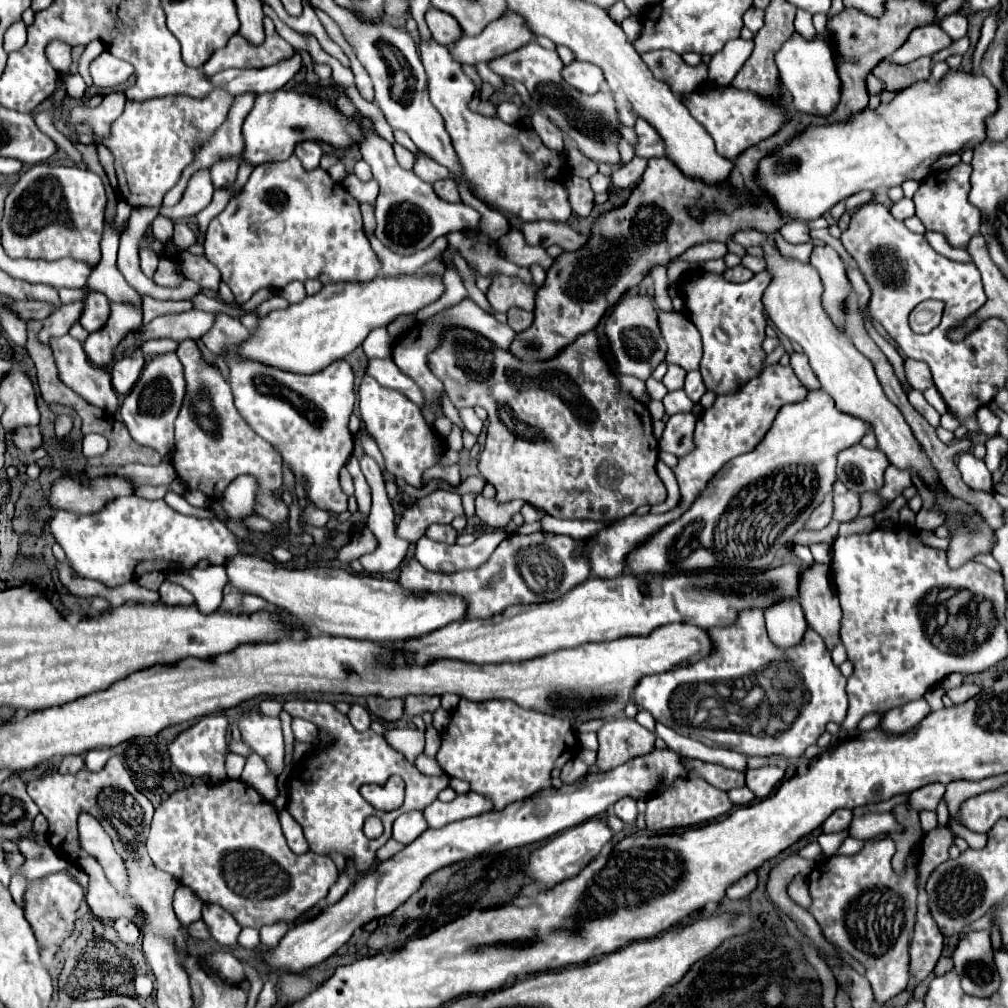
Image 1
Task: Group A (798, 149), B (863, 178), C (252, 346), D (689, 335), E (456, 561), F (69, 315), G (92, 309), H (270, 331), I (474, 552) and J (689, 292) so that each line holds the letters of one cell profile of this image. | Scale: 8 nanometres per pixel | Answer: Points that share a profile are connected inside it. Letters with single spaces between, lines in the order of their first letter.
A B
C H
D
E I
F
G
J

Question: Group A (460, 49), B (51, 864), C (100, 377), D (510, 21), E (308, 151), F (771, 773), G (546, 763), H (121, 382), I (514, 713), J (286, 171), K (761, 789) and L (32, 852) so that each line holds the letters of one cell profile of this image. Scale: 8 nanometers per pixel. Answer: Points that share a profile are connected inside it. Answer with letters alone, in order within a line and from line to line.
A D
B L
C
E
F K
G I
H
J

